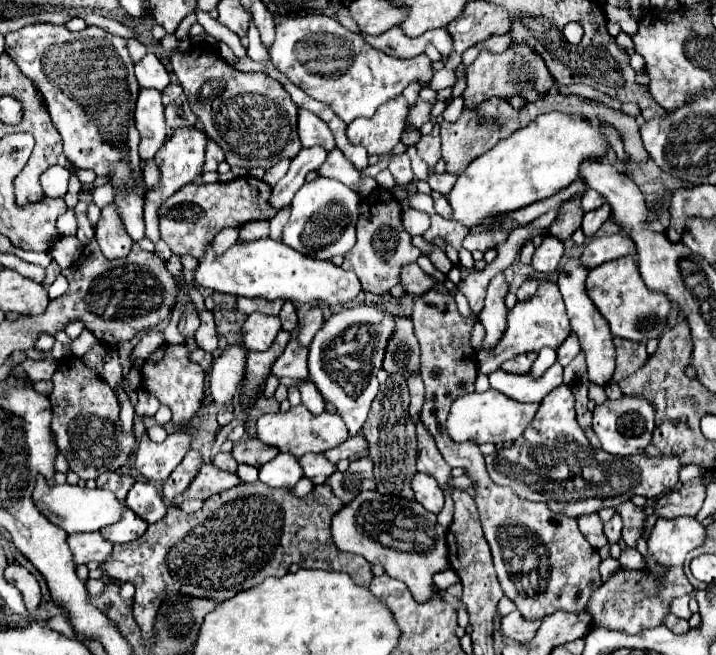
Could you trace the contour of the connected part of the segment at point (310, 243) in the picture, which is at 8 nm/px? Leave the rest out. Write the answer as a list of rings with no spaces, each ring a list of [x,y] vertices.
[[[317,176],[305,182],[291,202],[291,216],[283,230],[283,242],[307,256],[331,260],[337,254],[347,254],[355,244],[355,220],[359,220],[361,196],[339,180]]]

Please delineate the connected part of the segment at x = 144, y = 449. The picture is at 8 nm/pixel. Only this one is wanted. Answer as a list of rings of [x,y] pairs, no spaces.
[[[175,430],[167,436],[167,440],[154,443],[147,436],[139,440],[137,452],[133,454],[133,468],[137,474],[141,474],[145,480],[167,480],[169,474],[175,470],[175,466],[183,460],[183,456],[189,450],[191,432],[187,430]]]

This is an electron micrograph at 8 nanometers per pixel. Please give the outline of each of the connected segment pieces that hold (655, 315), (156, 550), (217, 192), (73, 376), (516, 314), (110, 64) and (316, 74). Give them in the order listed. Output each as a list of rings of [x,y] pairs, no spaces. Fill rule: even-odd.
[[[621,256],[589,270],[585,288],[587,296],[593,300],[593,304],[597,304],[597,310],[603,314],[603,318],[607,318],[613,336],[635,342],[647,342],[649,338],[659,338],[665,332],[671,304],[663,294],[647,290],[641,280],[639,268],[631,256]]]
[[[263,482],[253,484],[239,484],[235,488],[223,490],[221,494],[215,494],[203,502],[203,508],[199,512],[187,514],[181,508],[169,506],[167,516],[149,528],[155,528],[149,538],[143,542],[143,536],[135,542],[127,544],[113,544],[111,556],[105,560],[103,570],[109,578],[117,582],[131,582],[135,586],[133,596],[133,616],[135,622],[143,634],[143,638],[155,636],[155,618],[163,604],[169,602],[169,596],[197,596],[207,598],[215,602],[225,602],[233,598],[241,590],[249,590],[257,584],[261,584],[267,576],[281,576],[281,568],[287,568],[289,564],[297,562],[301,568],[321,568],[321,570],[333,570],[333,572],[347,572],[355,584],[369,586],[373,580],[371,564],[363,560],[363,556],[341,552],[333,540],[331,540],[331,518],[343,504],[333,496],[331,488],[327,484],[315,486],[315,490],[303,498],[293,496],[293,492],[287,488],[269,488]]]
[[[243,176],[231,182],[199,184],[191,182],[177,190],[171,198],[159,208],[159,228],[163,242],[171,248],[173,254],[191,254],[195,258],[203,256],[207,244],[223,228],[239,228],[243,222],[251,220],[271,220],[277,210],[269,202],[271,186],[259,178]]]
[[[69,356],[59,362],[53,376],[53,392],[49,396],[53,422],[51,430],[57,438],[57,446],[81,480],[97,478],[103,472],[117,470],[127,462],[135,450],[135,436],[123,436],[119,424],[119,400],[111,386],[95,376],[79,358]]]
[[[541,282],[539,290],[535,292],[535,296],[531,300],[517,302],[513,306],[513,310],[509,312],[507,330],[505,330],[503,338],[499,340],[499,346],[495,346],[491,350],[479,350],[477,352],[477,372],[479,374],[491,374],[505,360],[515,358],[515,356],[525,354],[525,352],[539,352],[545,346],[557,350],[569,334],[571,334],[571,326],[569,326],[567,310],[565,310],[565,304],[563,304],[563,298],[561,298],[557,284]]]
[[[31,24],[5,36],[5,52],[41,92],[51,120],[63,136],[65,156],[77,168],[89,168],[97,176],[109,178],[109,184],[117,192],[113,204],[127,234],[135,242],[143,238],[145,182],[141,176],[141,156],[137,152],[139,132],[133,120],[141,88],[133,74],[127,40],[109,34],[99,26],[87,26],[81,32],[71,32],[65,26]],[[129,182],[135,182],[135,186],[129,188]]]
[[[307,14],[307,16],[297,16],[297,18],[287,18],[283,22],[279,22],[275,26],[275,42],[271,46],[267,46],[267,54],[271,64],[283,72],[293,84],[297,84],[307,96],[327,104],[345,124],[351,124],[355,118],[359,116],[373,116],[375,110],[401,96],[401,92],[417,82],[421,86],[427,86],[433,78],[433,66],[431,60],[425,54],[419,54],[411,60],[399,60],[399,58],[391,58],[375,48],[371,48],[365,42],[365,36],[359,32],[351,32],[347,28],[343,28],[333,16],[325,16],[325,14]]]

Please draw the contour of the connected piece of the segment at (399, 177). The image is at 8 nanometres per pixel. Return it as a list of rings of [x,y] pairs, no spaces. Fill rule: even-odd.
[[[393,158],[389,162],[389,170],[391,170],[395,182],[401,184],[401,186],[407,186],[413,180],[413,170],[411,170],[409,158]]]

